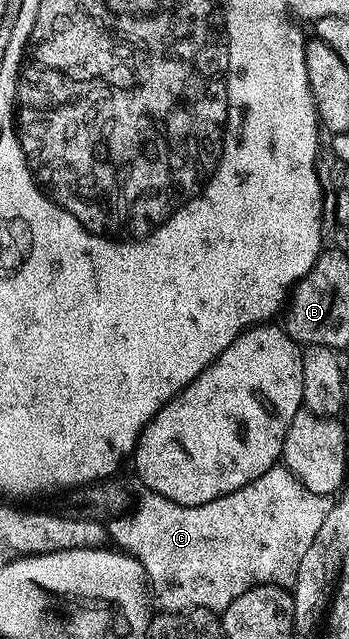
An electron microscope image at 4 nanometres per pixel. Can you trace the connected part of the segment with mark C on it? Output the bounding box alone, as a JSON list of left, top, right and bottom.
[107,464,333,612]

